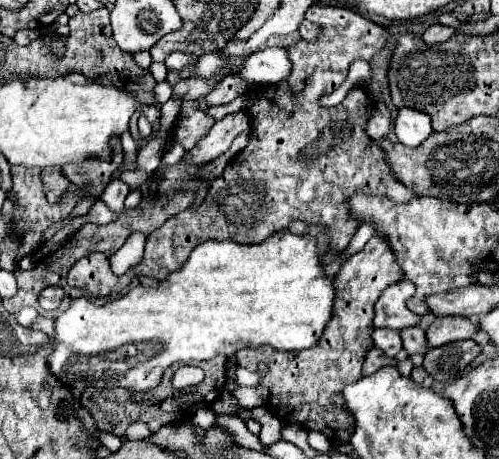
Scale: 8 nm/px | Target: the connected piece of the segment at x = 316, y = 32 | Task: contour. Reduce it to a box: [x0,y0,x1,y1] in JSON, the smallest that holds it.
[298,21,320,41]

